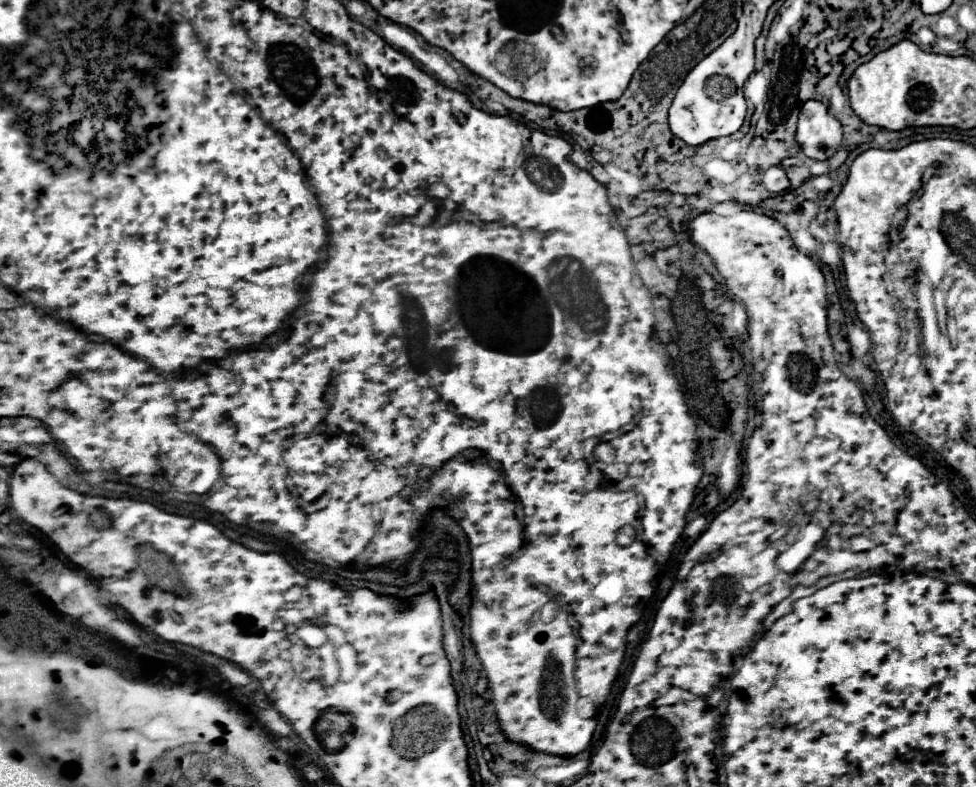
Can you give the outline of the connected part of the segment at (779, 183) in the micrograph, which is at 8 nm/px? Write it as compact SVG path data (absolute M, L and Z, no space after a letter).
M776 165L771 166L764 172L762 184L771 193L778 194L789 189L791 186L784 169Z

